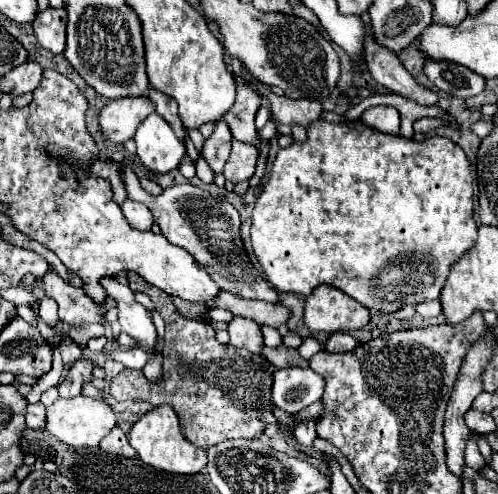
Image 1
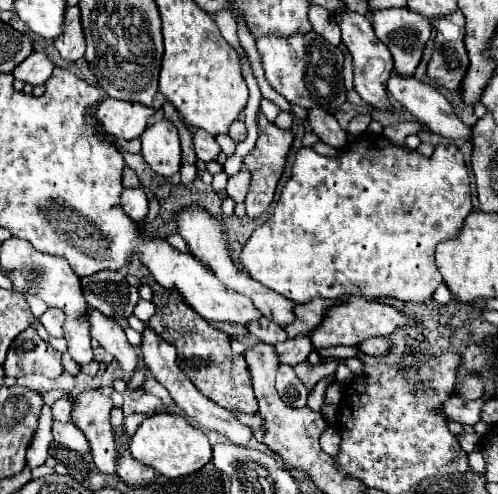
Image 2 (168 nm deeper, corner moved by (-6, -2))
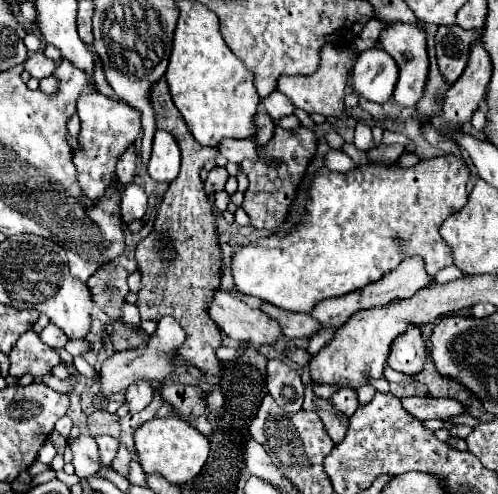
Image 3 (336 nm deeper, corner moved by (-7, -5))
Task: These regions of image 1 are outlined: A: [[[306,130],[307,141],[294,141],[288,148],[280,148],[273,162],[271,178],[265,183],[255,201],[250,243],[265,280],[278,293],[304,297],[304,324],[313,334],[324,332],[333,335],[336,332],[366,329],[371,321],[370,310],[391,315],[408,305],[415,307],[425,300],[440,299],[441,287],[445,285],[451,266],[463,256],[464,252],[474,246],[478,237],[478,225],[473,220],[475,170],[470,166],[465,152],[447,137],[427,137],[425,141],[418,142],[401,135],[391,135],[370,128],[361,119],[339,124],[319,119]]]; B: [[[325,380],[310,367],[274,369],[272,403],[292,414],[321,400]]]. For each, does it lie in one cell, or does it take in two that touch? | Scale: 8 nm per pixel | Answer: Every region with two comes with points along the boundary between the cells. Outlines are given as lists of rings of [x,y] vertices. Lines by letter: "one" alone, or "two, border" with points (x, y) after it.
A: two, border (304, 297), (320, 284), (327, 283), (370, 309)
B: one

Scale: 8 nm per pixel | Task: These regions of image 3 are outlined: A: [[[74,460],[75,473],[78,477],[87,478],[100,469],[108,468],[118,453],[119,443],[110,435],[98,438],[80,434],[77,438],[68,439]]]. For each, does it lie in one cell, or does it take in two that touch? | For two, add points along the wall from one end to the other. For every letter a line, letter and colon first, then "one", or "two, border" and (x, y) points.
A: two, border (96, 439), (99, 460), (105, 467)

